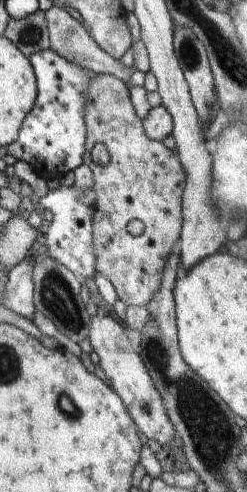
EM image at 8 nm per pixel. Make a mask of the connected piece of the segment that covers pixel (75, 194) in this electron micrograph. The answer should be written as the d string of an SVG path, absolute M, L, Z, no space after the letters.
M83 164L74 170L75 180L71 186L59 184L54 189L49 189L45 197L35 198L38 209L47 209L52 212L51 224L47 231L42 234L42 245L45 252L70 270L77 278L86 279L93 277L99 294L107 304L112 304L118 299L114 286L103 276L96 272L96 256L93 246L93 213L92 205L84 204L81 196L87 188L94 188L94 176L91 169Z

